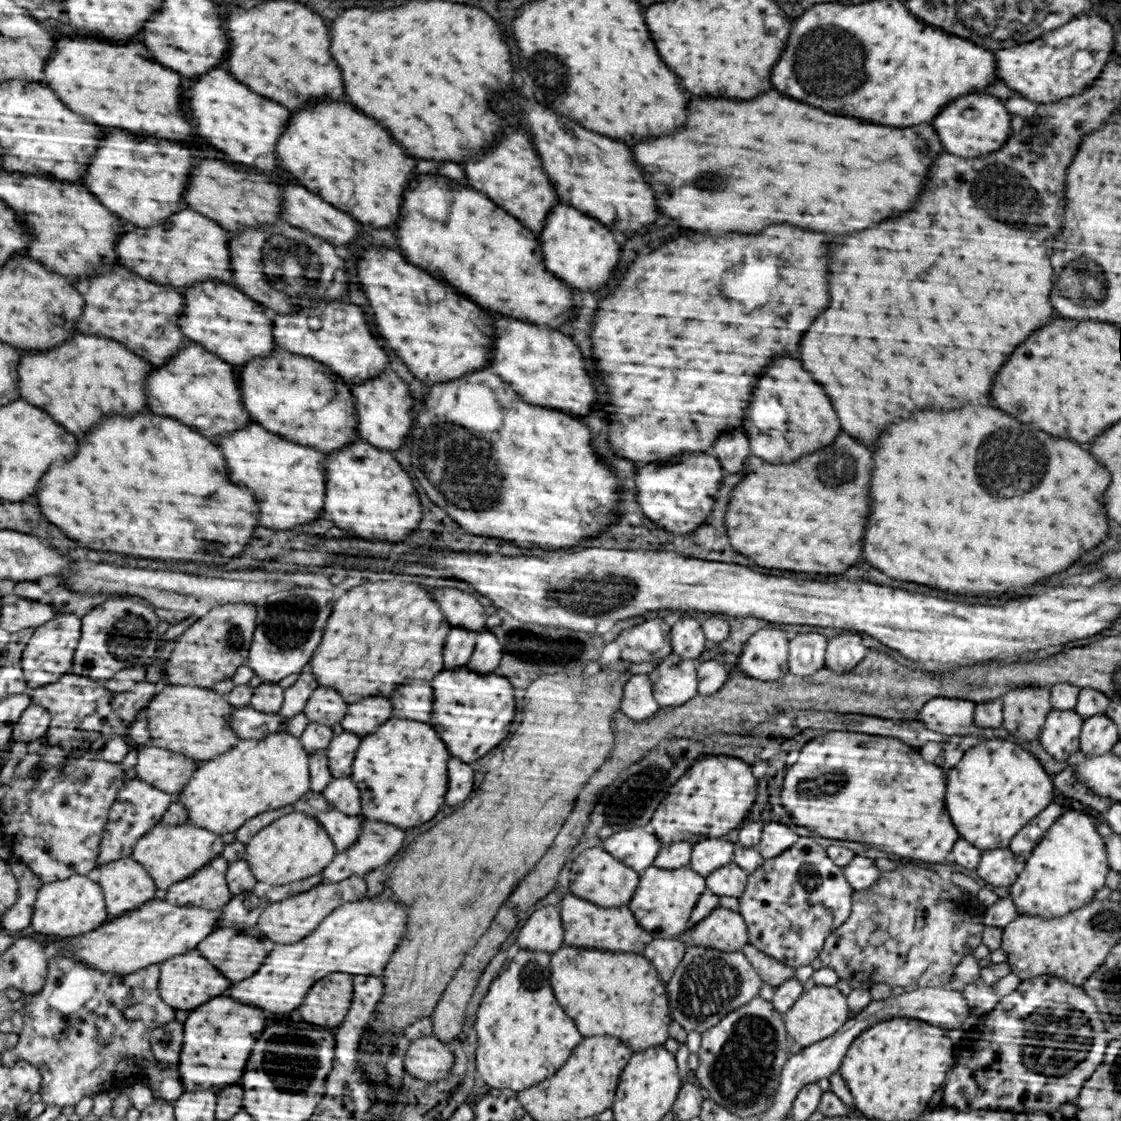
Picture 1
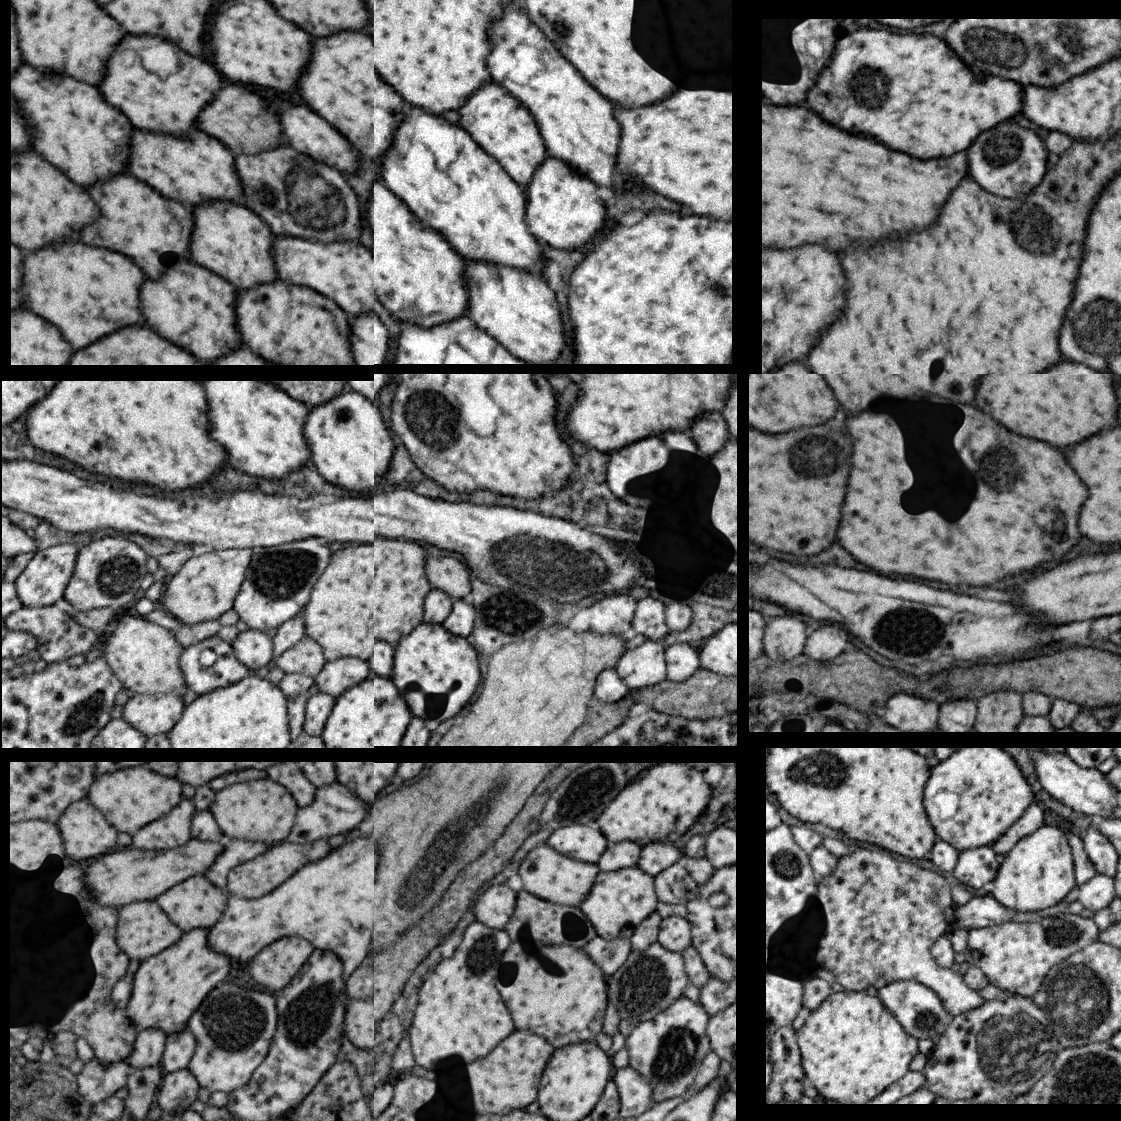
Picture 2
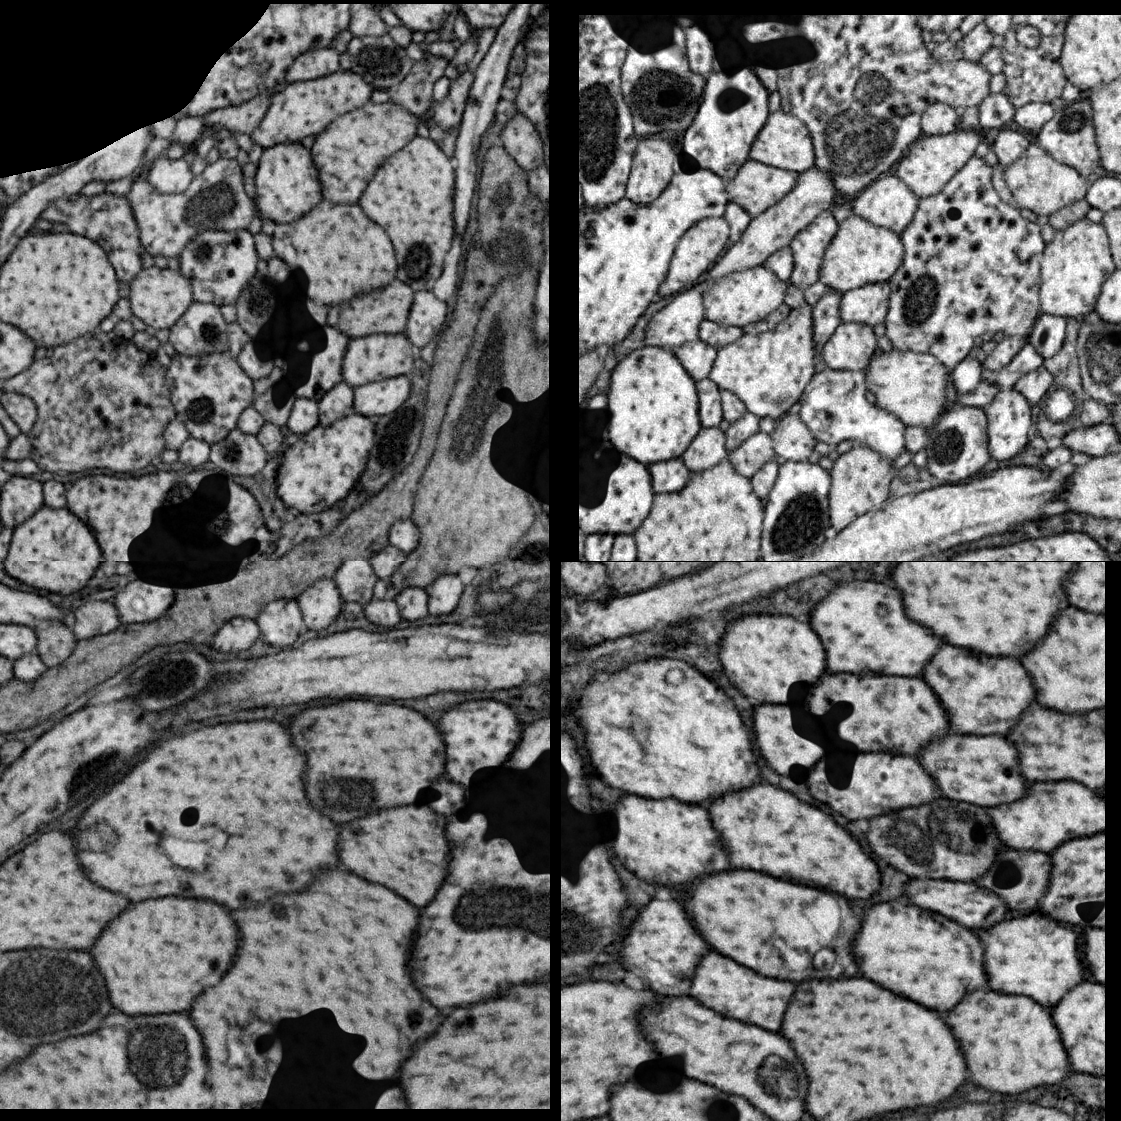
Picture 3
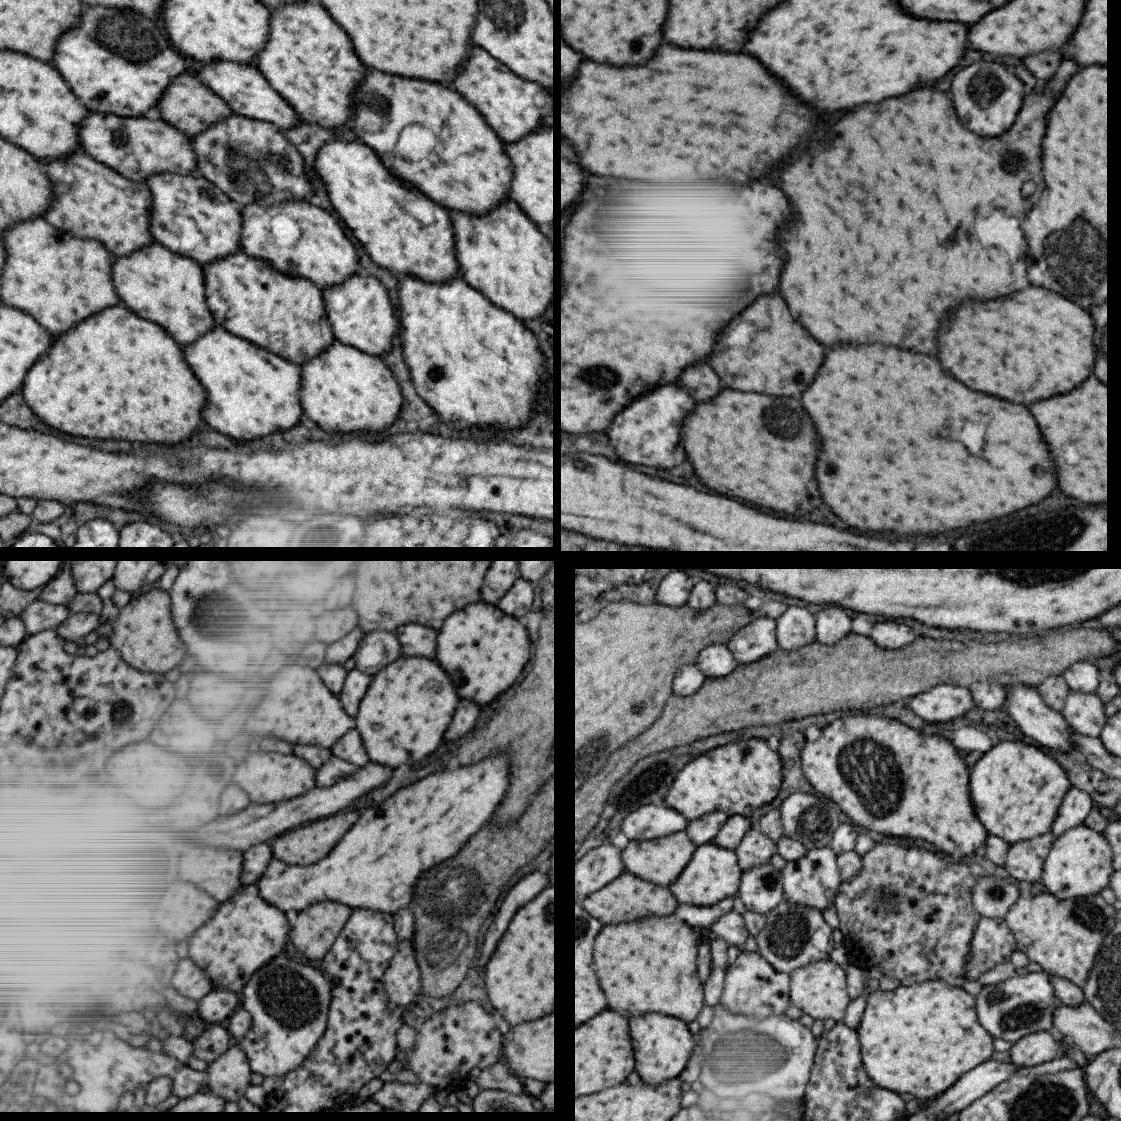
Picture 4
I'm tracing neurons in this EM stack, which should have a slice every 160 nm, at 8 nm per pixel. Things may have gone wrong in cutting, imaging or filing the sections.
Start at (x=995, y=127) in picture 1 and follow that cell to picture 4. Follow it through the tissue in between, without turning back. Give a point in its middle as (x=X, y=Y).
(x=995, y=97)

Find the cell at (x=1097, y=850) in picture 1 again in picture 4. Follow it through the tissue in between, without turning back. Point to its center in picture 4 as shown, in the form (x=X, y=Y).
(x=1079, y=864)

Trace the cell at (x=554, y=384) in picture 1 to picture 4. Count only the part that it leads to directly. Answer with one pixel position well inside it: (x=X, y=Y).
(x=505, y=255)

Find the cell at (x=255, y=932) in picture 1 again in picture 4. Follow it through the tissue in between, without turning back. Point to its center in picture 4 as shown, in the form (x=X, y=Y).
(x=219, y=871)

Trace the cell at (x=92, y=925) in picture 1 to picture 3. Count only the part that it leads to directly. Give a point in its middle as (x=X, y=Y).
(x=930, y=162)

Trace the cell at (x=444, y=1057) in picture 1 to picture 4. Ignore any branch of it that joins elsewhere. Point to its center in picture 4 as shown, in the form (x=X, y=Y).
(x=400, y=982)

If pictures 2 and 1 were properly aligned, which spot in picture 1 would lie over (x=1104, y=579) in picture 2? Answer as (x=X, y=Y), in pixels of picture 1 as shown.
(x=1114, y=560)

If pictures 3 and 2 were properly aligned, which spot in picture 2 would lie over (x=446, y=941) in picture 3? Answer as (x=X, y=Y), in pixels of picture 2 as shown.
(x=774, y=307)

